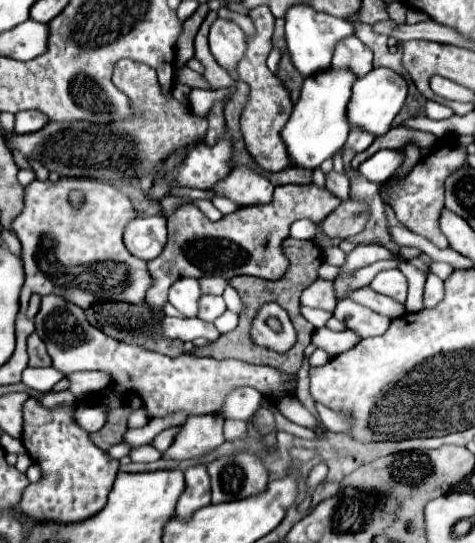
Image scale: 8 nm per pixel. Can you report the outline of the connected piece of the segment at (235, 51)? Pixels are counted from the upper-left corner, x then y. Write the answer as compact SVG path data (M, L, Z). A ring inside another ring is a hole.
M216 18L212 22L208 44L216 62L224 68L236 68L238 60L244 56L244 50L246 50L244 32L234 22L228 22L222 18Z

